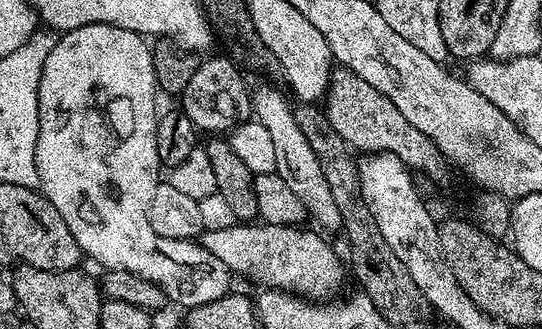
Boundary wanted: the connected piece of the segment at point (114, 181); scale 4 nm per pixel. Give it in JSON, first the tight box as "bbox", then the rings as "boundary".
{"bbox":[36,23,234,309],"boundary":[[[95,23],[94,25],[82,25],[73,31],[63,32],[57,38],[54,49],[50,49],[50,57],[42,65],[42,79],[38,85],[38,149],[36,150],[36,164],[38,165],[38,177],[40,178],[39,190],[62,213],[62,221],[66,221],[66,229],[74,233],[74,241],[80,246],[81,252],[88,255],[96,263],[101,263],[101,268],[114,270],[121,267],[126,269],[126,273],[143,275],[146,281],[159,283],[165,300],[177,303],[181,309],[206,305],[210,301],[218,301],[218,297],[229,294],[228,287],[234,280],[233,272],[228,270],[214,253],[210,253],[199,245],[193,246],[193,251],[176,251],[183,247],[183,240],[171,239],[170,237],[158,237],[154,229],[150,229],[148,218],[148,206],[150,197],[154,197],[154,189],[162,181],[160,158],[158,157],[158,141],[156,140],[156,120],[158,110],[156,111],[156,95],[158,88],[156,77],[158,68],[152,64],[152,51],[148,48],[149,40],[143,35],[134,33],[130,29],[118,29],[114,25],[105,23]]]}

